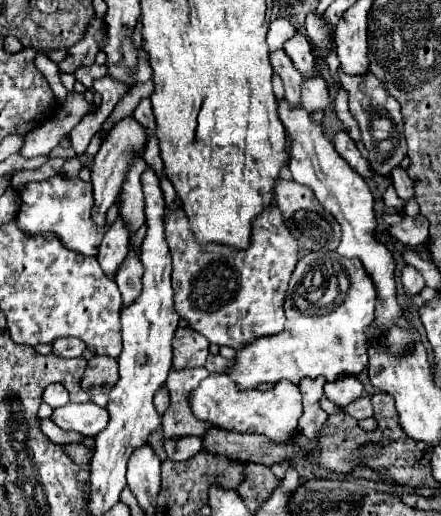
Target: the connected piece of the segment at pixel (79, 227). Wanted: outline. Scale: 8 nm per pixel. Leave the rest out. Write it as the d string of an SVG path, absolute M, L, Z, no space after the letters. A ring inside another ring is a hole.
M57 174L43 182L31 182L25 190L21 190L21 208L17 214L17 224L27 234L55 232L69 250L75 250L85 256L97 256L97 246L101 246L101 238L105 236L105 230L109 230L109 224L97 226L93 222L91 210L91 182L83 182L81 178L65 178Z

